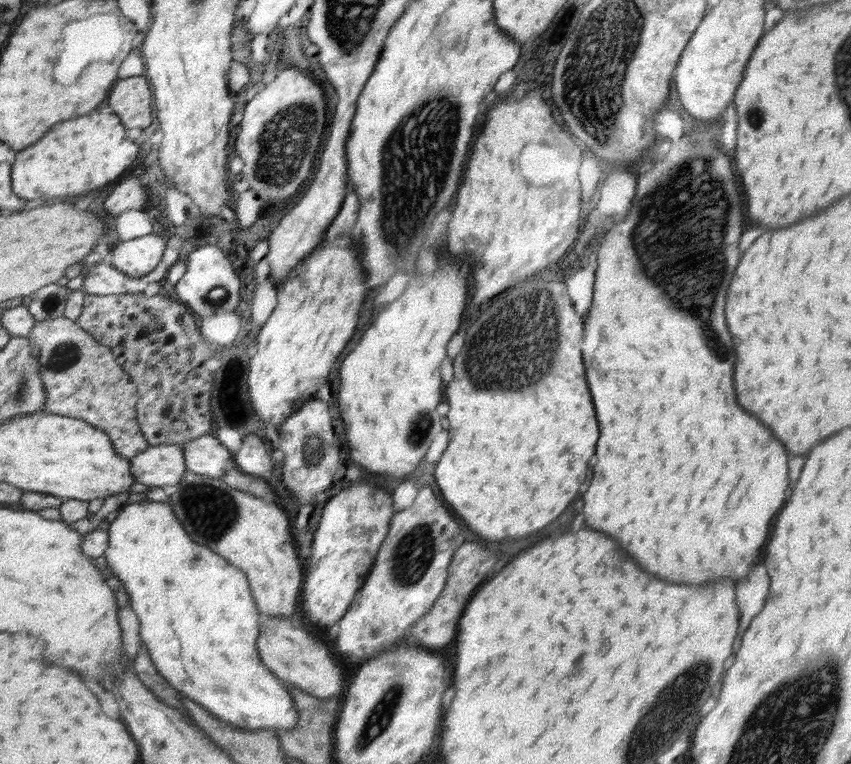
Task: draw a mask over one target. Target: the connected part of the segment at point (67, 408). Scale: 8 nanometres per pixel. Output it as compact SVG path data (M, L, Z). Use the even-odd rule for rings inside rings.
M70 318L36 322L29 340L38 346L40 375L46 389L45 414L80 418L91 426L101 428L112 438L118 455L134 458L150 448L142 435L136 413L140 393L130 375L116 364L109 346L102 345Z

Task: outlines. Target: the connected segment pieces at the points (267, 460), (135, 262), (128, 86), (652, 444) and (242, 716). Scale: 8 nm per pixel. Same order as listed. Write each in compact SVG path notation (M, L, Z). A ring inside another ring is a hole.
M254 434L244 436L242 448L234 452L233 457L240 471L253 475L264 474L268 470L272 471L272 466L277 459L277 456L271 450L268 452L264 442Z
M154 234L120 241L116 246L110 247L111 264L132 278L140 278L152 273L154 267L158 266L162 260L166 241L164 237L160 238Z
M131 76L118 82L105 105L122 117L126 127L144 130L152 122L152 92L146 76Z
M680 140L680 142L674 142L668 156L662 160L662 162L654 162L654 166L648 170L648 172L642 172L638 174L638 184L636 184L636 193L632 198L632 205L628 209L628 215L620 221L620 223L609 224L604 230L604 242L602 242L602 248L598 252L598 268L596 268L596 282L594 282L594 300L592 300L592 306L588 310L588 320L584 324L584 338L582 338L582 360L584 360L584 368L586 368L586 382L590 386L590 392L592 392L592 400L594 400L594 408L596 408L596 418L600 422L600 442L596 446L596 456L598 456L598 464L592 468L596 474L592 476L592 484L590 488L586 490L584 494L584 518L586 518L586 524L592 526L592 528L598 528L598 530L604 530L612 536L618 538L620 546L630 554L634 556L640 566L648 572L654 572L662 578L666 578L668 582L690 582L690 584L702 584L706 580L712 580L712 578L734 578L734 580L740 580L742 576L746 576L748 568L752 566L752 556L758 556L760 554L760 548L764 546L764 540L768 536L768 524L772 520L772 516L778 512L778 508L782 506L784 502L784 492L788 488L788 450L786 446L772 434L772 430L768 430L766 426L762 426L752 414L744 412L738 404L736 404L736 392L734 392L734 362L736 362L736 352L734 352L734 344L732 344L732 336L726 328L726 320L724 320L724 298L726 298L726 290L730 286L730 280L732 280L732 274L734 274L734 268L738 266L740 262L740 250L738 250L738 242L740 242L740 234L742 234L742 226L744 226L744 212L746 212L746 196L742 194L742 190L738 188L738 182L734 180L732 176L732 170L730 170L730 156L724 154L716 144L696 144L696 142L686 142L686 140Z
M144 500L142 502L128 503L120 508L118 516L110 524L108 533L108 548L104 552L112 575L118 576L122 582L122 586L130 597L130 606L140 620L140 638L144 648L150 654L156 670L166 678L168 684L172 688L186 696L188 700L200 704L204 710L208 710L216 720L230 724L232 728L240 728L240 730L272 730L278 728L282 730L290 730L298 726L298 711L294 705L294 699L288 690L288 683L278 678L262 661L256 649L256 642L260 636L260 628L262 628L261 612L257 609L254 597L250 592L250 585L246 574L238 567L232 566L223 556L215 554L206 546L202 546L194 542L184 530L182 523L178 521L172 507L168 503Z

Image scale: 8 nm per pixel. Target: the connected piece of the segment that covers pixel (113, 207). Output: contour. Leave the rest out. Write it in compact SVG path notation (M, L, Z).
M130 176L112 190L104 202L104 210L116 218L128 210L142 209L150 195L149 191L149 186L142 185L138 176Z

